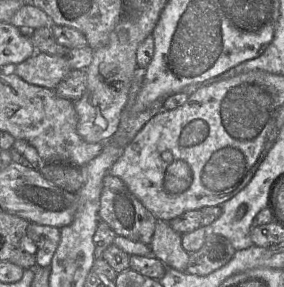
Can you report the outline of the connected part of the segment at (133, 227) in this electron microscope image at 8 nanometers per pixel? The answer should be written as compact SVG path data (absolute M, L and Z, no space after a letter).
M108 173L103 179L100 197L100 221L106 222L116 235L150 245L158 219L133 195L125 183Z

